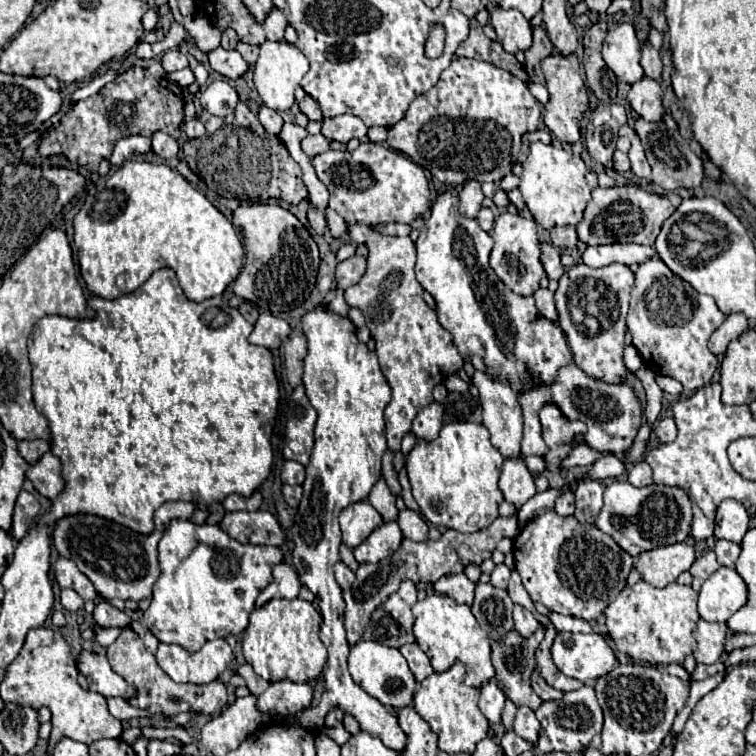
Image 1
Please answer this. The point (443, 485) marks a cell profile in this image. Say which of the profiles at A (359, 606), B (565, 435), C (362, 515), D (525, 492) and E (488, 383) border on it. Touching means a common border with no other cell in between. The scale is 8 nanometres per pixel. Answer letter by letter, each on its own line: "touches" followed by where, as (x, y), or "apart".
A: touches (470, 532)
B: apart
C: apart
D: touches (498, 481)
E: touches (491, 442)

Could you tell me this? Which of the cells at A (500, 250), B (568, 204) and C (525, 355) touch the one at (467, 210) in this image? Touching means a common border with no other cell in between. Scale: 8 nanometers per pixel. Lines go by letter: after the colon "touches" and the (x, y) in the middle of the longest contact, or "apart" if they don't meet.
A: apart
B: apart
C: touches (458, 208)

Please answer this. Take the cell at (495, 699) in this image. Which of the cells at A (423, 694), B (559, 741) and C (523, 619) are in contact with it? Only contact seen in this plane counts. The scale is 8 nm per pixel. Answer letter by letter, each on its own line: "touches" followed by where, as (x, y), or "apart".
A: touches (479, 707)
B: apart
C: apart

